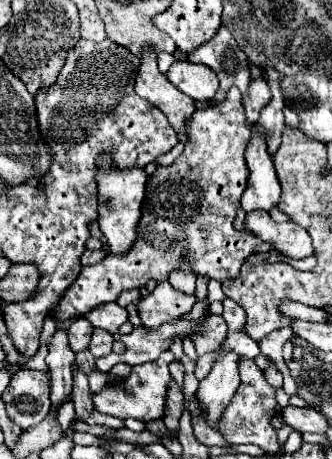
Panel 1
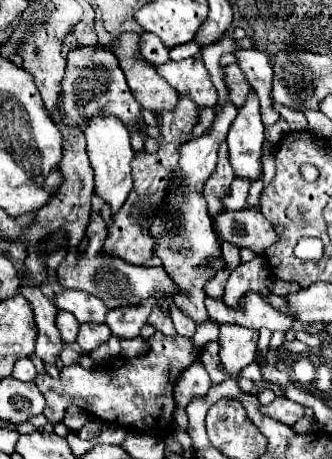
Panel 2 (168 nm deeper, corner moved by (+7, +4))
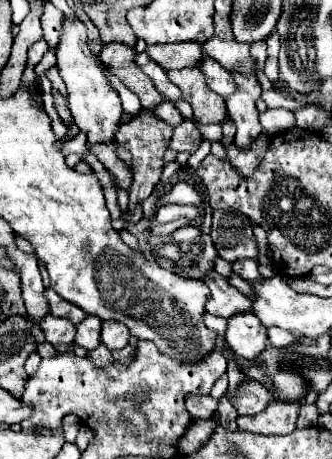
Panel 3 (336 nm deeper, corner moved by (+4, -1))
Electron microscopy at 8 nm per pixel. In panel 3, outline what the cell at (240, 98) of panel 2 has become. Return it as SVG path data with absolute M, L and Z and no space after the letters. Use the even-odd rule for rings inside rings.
M204 57L204 63L200 67L206 75L206 83L208 87L212 87L212 91L216 91L218 95L222 97L230 97L234 91L236 91L236 83L234 83L234 77L228 69L220 67L220 63L216 63L214 59L208 59Z

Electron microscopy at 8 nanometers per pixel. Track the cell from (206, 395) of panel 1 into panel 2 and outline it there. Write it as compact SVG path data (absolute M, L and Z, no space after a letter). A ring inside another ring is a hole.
M223 324L219 330L221 368L233 378L237 378L241 368L255 360L259 330L241 328L237 324Z

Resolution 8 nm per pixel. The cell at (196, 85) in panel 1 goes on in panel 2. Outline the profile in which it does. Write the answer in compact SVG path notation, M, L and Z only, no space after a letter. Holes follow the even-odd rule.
M199 56L185 58L179 62L165 62L157 66L161 78L165 78L179 94L189 96L197 108L215 108L217 104L217 90L211 82L207 68L203 66Z

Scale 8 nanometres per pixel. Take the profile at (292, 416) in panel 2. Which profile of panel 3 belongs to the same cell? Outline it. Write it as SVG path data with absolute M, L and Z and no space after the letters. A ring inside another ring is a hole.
M272 399L262 413L238 417L236 423L240 429L252 431L252 433L288 435L296 429L296 419L298 419L300 407L302 407L302 403L298 399L294 399L294 401Z

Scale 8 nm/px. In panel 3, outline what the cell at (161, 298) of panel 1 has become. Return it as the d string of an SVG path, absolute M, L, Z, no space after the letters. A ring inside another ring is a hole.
M104 321L102 323L102 343L108 347L108 349L122 349L128 345L128 339L130 339L130 329L124 325L124 323L118 323L118 321Z

